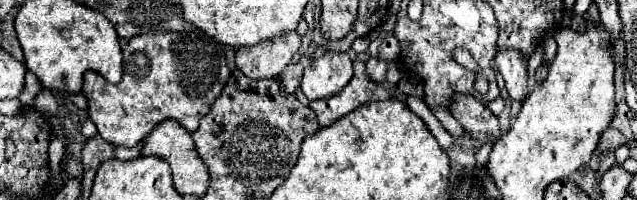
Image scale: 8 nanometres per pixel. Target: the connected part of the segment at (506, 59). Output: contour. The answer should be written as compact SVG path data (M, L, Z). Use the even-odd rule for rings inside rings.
M499 51L495 55L495 65L505 79L505 87L513 101L525 101L529 95L527 89L527 63L515 51Z

